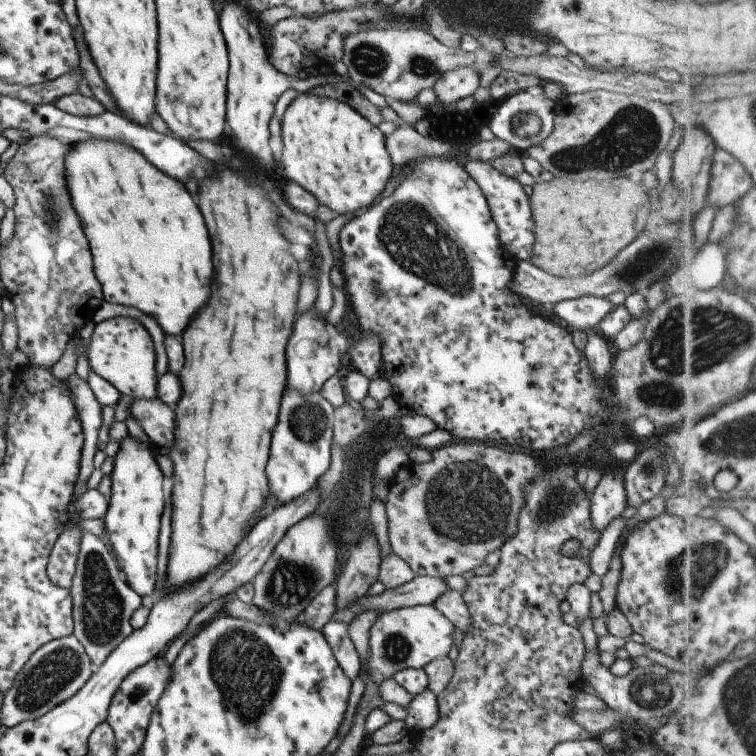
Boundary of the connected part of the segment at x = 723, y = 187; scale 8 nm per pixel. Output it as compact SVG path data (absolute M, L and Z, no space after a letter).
M715 144L707 200L709 209L734 204L754 187L751 173L733 154Z

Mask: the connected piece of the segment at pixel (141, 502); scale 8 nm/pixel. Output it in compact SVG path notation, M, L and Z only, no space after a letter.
M130 436L121 439L113 456L113 468L109 475L110 497L103 524L107 540L113 550L113 558L119 571L125 574L129 588L139 596L150 596L155 588L157 570L157 534L163 514L161 472L153 460L151 444L140 443Z

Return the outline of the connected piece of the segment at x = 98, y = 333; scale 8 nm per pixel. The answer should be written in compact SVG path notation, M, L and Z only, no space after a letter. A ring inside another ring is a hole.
M117 317L95 323L87 348L88 367L125 396L137 400L155 400L157 374L155 372L154 342L143 325L133 318Z

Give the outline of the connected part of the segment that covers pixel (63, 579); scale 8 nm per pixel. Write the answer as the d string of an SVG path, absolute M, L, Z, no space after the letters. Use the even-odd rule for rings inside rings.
M73 526L73 528L61 531L56 538L45 567L47 578L51 584L65 588L65 590L71 588L82 532L81 528Z

